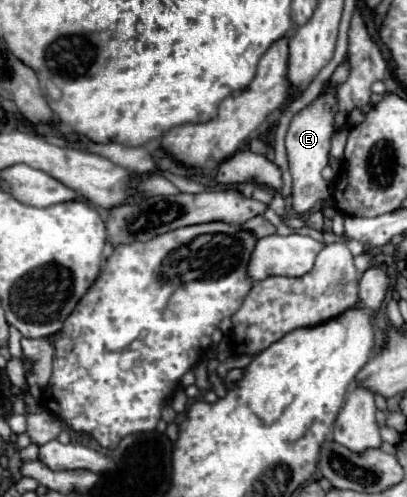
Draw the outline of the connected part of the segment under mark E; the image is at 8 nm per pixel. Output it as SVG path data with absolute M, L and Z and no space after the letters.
M328 89L314 103L304 107L294 115L288 133L286 133L286 151L288 151L288 169L292 175L292 209L296 213L312 211L320 201L330 197L330 183L322 177L322 169L328 165L330 139L334 135L334 115L336 115L336 97Z

